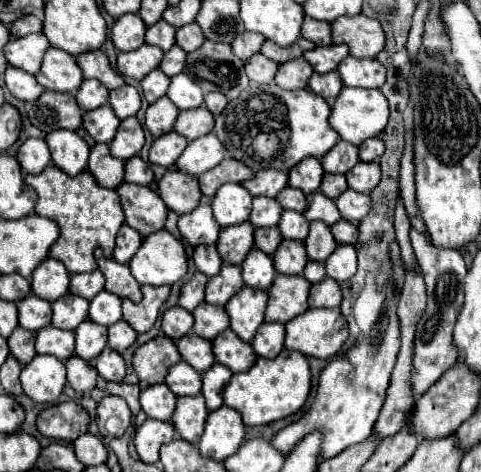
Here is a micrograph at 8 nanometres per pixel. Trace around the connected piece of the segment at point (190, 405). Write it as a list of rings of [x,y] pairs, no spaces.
[[[201,393],[195,397],[177,397],[177,407],[171,423],[175,425],[175,431],[181,439],[197,445],[203,435],[207,415],[209,411],[205,407],[205,399],[201,399]]]

